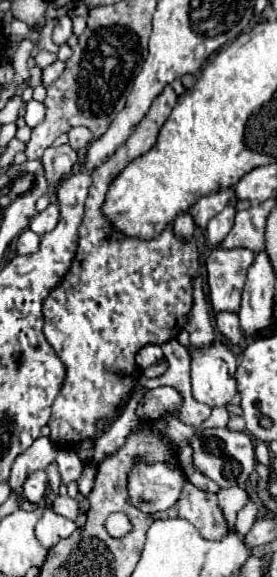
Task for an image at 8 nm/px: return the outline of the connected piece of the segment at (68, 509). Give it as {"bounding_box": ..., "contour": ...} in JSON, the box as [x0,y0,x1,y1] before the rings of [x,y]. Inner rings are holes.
{"bounding_box":[51,495,79,519],"contour":[[[57,495],[57,497],[53,499],[51,509],[53,509],[55,513],[63,515],[63,517],[77,519],[77,515],[79,515],[79,501],[75,501],[75,499],[71,499],[71,497],[61,497],[61,495]]]}

